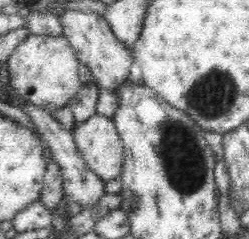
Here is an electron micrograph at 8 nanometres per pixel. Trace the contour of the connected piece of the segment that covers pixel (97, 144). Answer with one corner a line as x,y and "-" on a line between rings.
96,113
87,121
79,123
79,127
74,127
72,133
81,157
93,173
96,173
105,182
120,175
124,163
124,141
117,133
112,118

